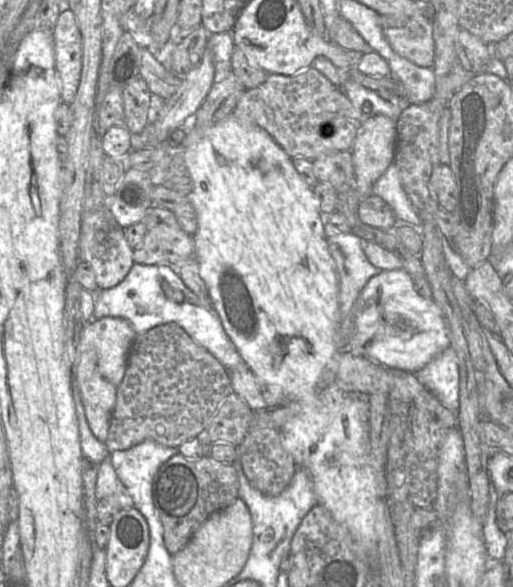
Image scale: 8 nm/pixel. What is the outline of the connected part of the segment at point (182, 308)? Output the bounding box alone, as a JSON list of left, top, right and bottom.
[93,262,245,370]

